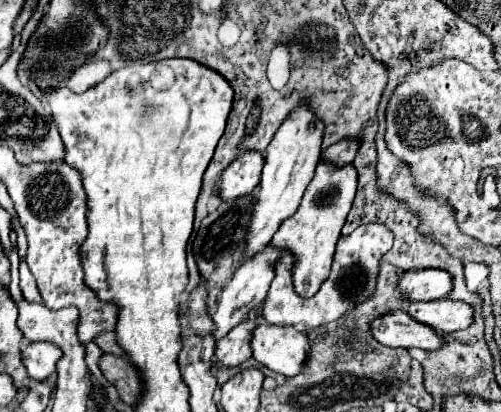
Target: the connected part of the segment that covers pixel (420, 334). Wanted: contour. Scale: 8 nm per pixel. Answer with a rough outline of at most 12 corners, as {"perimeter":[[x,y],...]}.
{"perimeter":[[388,311],[370,323],[386,347],[438,349],[442,335],[406,311]]}

